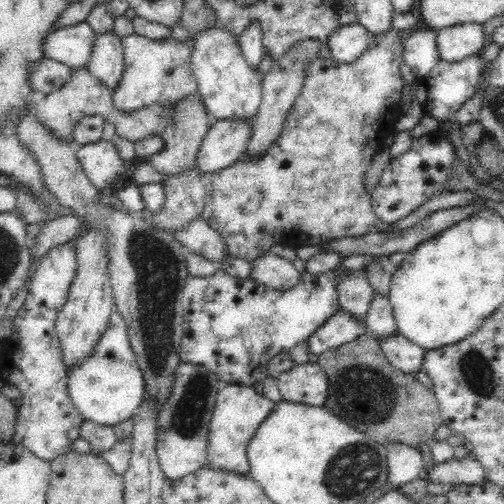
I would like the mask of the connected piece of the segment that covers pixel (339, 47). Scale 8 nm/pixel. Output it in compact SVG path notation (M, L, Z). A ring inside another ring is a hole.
M360 23L342 25L328 38L331 59L338 63L355 62L370 44L370 32Z

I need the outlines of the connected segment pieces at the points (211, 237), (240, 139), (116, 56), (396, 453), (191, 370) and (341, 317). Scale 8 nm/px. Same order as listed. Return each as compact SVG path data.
M203 217L192 220L172 234L193 253L206 257L210 262L224 262L228 258L228 247L224 237L214 230Z
M218 120L204 135L197 170L214 172L226 168L244 155L252 134L249 120Z
M114 29L95 32L87 70L92 72L106 87L114 90L124 71L123 46L121 37Z
M394 442L387 444L387 483L392 489L412 482L420 476L424 459L422 453L406 443Z
M181 361L174 376L172 394L158 410L155 451L168 480L178 480L207 464L207 444L215 392L224 386L216 374L199 364Z
M338 307L338 310L333 312L320 328L312 332L312 336L308 338L308 350L319 355L329 348L336 348L356 340L368 332L365 320L354 317L344 307Z

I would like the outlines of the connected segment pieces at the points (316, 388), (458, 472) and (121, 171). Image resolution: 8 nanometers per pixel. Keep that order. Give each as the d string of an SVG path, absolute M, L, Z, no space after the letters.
M317 362L295 363L275 378L284 399L310 406L322 406L328 396L328 379Z
M471 457L453 458L445 462L434 463L426 478L434 484L451 485L458 483L481 485L487 479L480 463Z
M100 139L100 140L97 140L96 142L91 142L91 143L88 143L88 144L79 145L79 146L75 147L75 149L76 149L75 155L77 156L79 165L82 167L82 170L85 172L85 175L89 178L90 183L96 189L106 188L109 184L112 184L113 182L115 182L115 183L117 182L117 183L121 183L121 184L125 184L125 183L131 182L131 178L130 177L125 177L124 182L122 183L122 175L123 176L126 176L126 175L131 176L131 172L132 172L132 169L133 169L132 164L130 162L123 161L122 159L120 159L120 157L118 157L118 151L116 151L116 148L114 147L114 145L112 145L112 143L110 143L110 141L104 141L104 140Z

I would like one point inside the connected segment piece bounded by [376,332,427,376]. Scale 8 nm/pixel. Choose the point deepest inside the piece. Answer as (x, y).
(403, 354)

